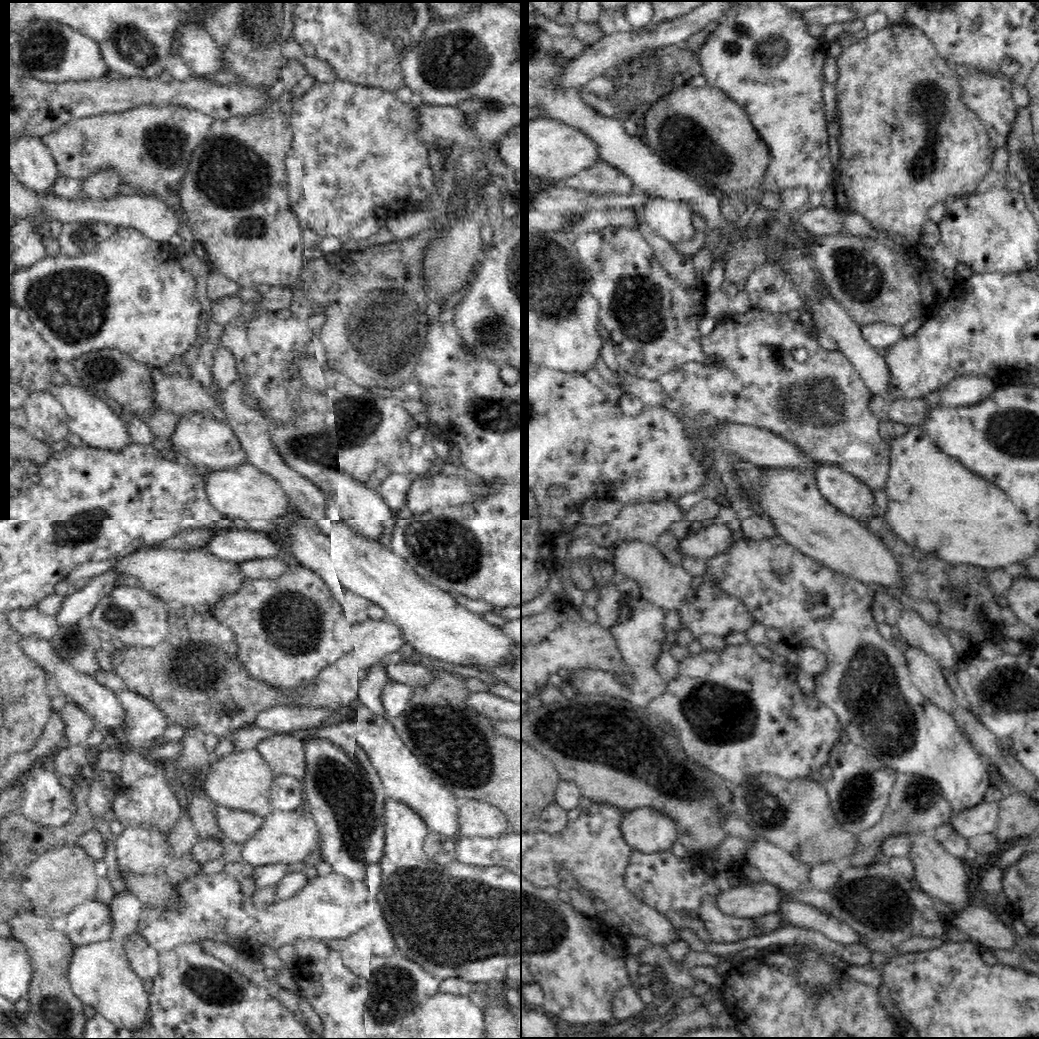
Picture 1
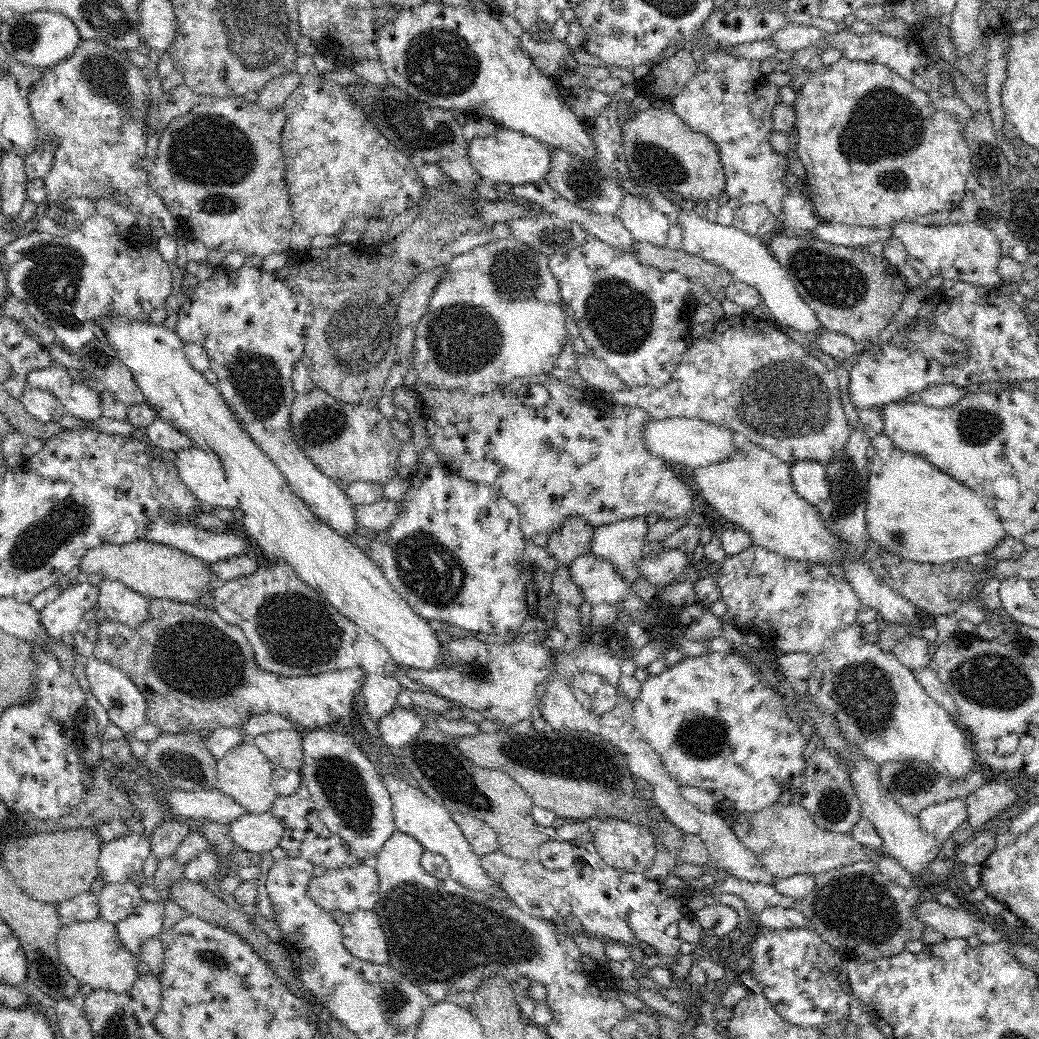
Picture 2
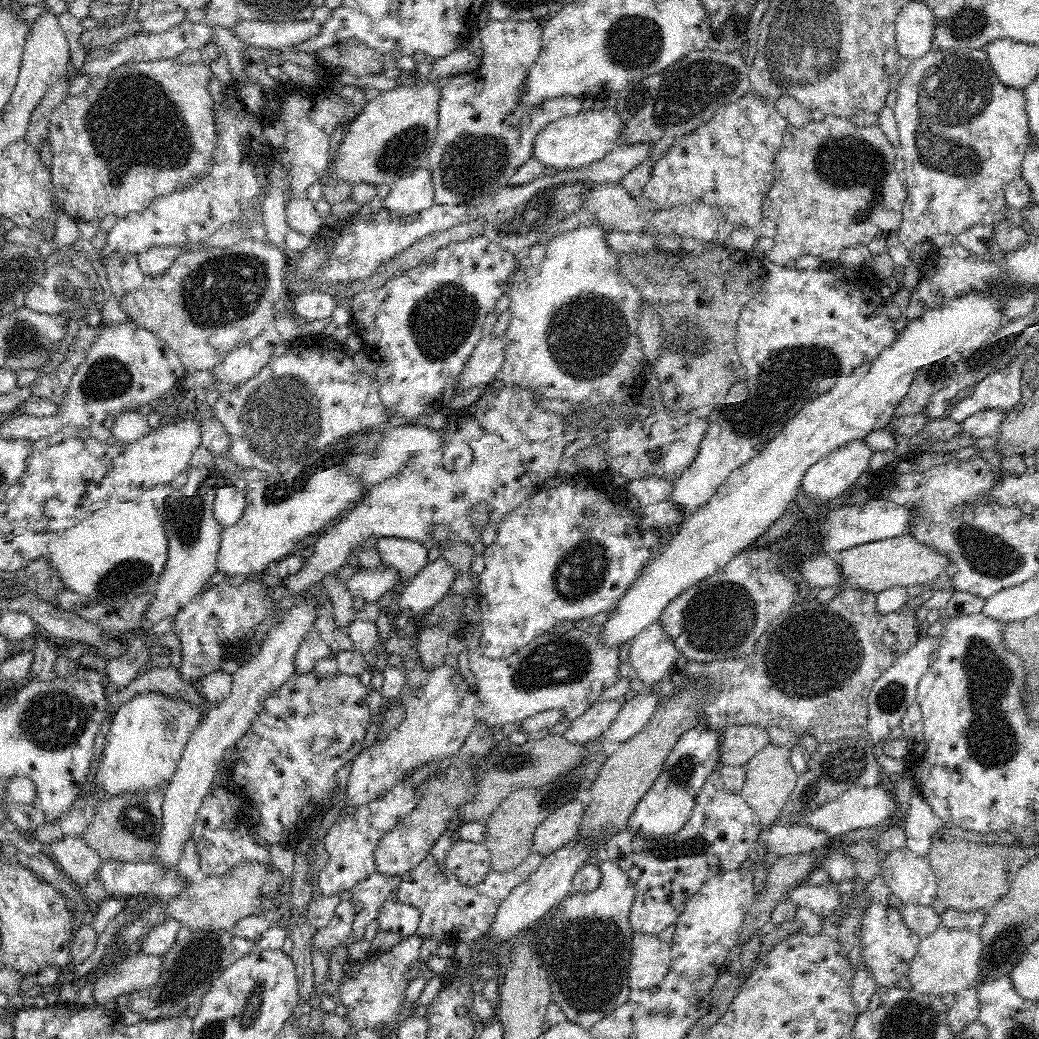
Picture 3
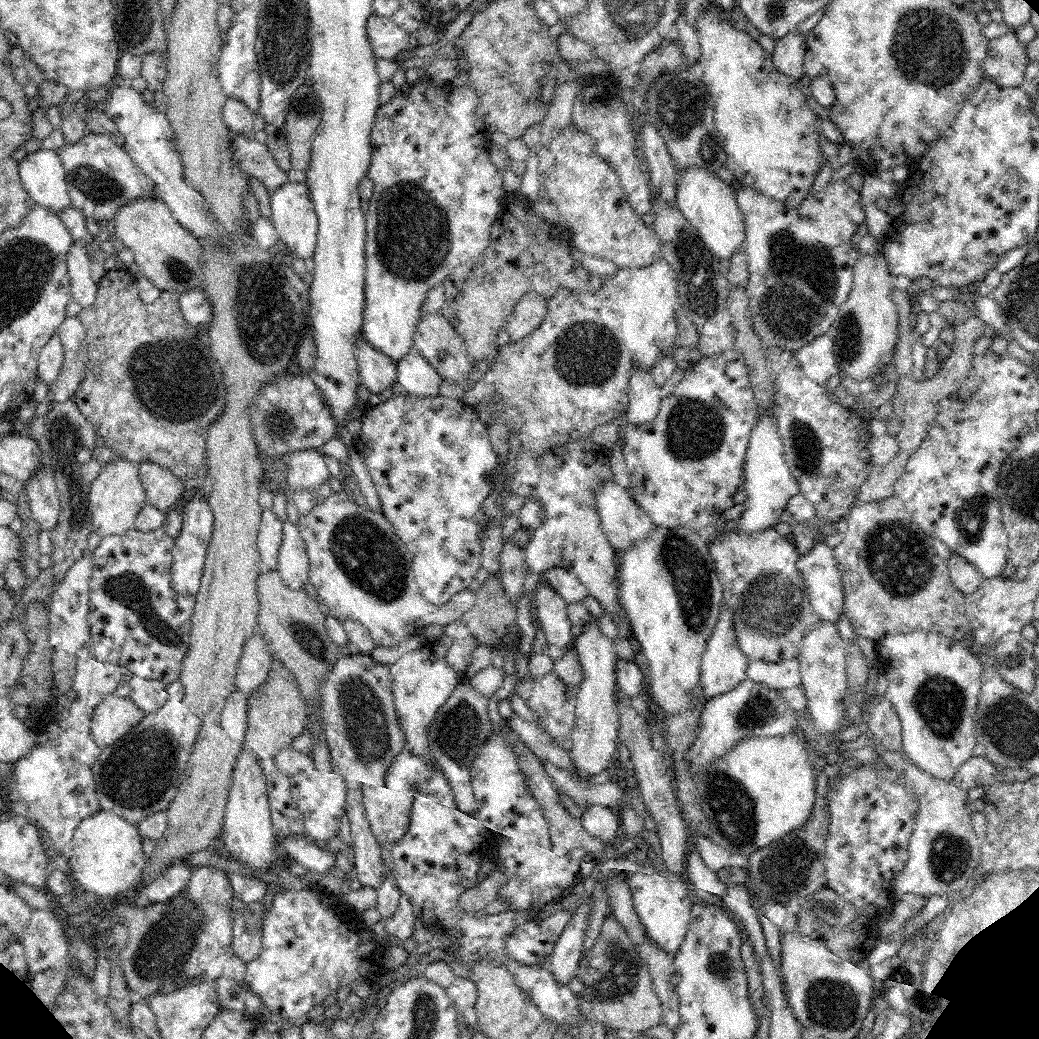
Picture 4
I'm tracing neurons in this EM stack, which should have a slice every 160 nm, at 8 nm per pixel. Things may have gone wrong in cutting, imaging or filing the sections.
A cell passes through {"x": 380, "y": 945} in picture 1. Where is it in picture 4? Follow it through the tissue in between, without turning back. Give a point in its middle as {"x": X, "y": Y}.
{"x": 113, "y": 719}

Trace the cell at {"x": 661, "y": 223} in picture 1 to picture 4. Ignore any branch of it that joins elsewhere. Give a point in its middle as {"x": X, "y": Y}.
{"x": 817, "y": 360}

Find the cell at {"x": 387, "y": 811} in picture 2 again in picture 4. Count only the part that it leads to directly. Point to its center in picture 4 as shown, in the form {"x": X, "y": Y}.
{"x": 189, "y": 550}

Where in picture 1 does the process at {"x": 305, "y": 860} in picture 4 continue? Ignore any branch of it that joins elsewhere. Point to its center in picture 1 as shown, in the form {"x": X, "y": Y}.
{"x": 661, "y": 880}

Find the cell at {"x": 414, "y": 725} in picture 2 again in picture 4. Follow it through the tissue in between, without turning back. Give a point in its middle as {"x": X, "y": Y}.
{"x": 271, "y": 536}

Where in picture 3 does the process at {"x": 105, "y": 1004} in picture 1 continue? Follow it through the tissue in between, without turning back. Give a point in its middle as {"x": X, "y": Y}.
{"x": 945, "y": 963}

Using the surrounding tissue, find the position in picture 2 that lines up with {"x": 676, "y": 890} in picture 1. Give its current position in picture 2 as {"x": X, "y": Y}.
{"x": 666, "y": 907}

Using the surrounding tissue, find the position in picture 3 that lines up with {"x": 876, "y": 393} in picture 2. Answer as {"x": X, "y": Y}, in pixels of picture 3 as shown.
{"x": 182, "y": 421}

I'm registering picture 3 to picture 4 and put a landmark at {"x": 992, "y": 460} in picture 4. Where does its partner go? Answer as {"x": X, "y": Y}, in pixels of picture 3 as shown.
{"x": 212, "y": 147}

